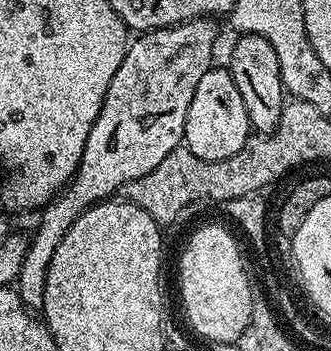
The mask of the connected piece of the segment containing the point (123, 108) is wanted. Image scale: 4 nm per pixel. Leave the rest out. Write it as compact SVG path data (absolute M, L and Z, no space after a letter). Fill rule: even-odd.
M199 17L155 31L143 31L129 40L124 61L120 61L120 69L116 69L112 85L104 93L100 117L96 117L92 133L88 133L76 173L41 208L38 228L29 236L24 265L20 265L16 280L18 296L26 307L40 309L44 305L44 285L52 253L56 253L56 245L64 241L64 233L72 229L74 222L95 203L109 200L113 191L121 192L132 181L152 173L183 142L188 105L192 105L200 77L212 66L210 58L218 39L218 27L214 23L217 22L213 18Z

